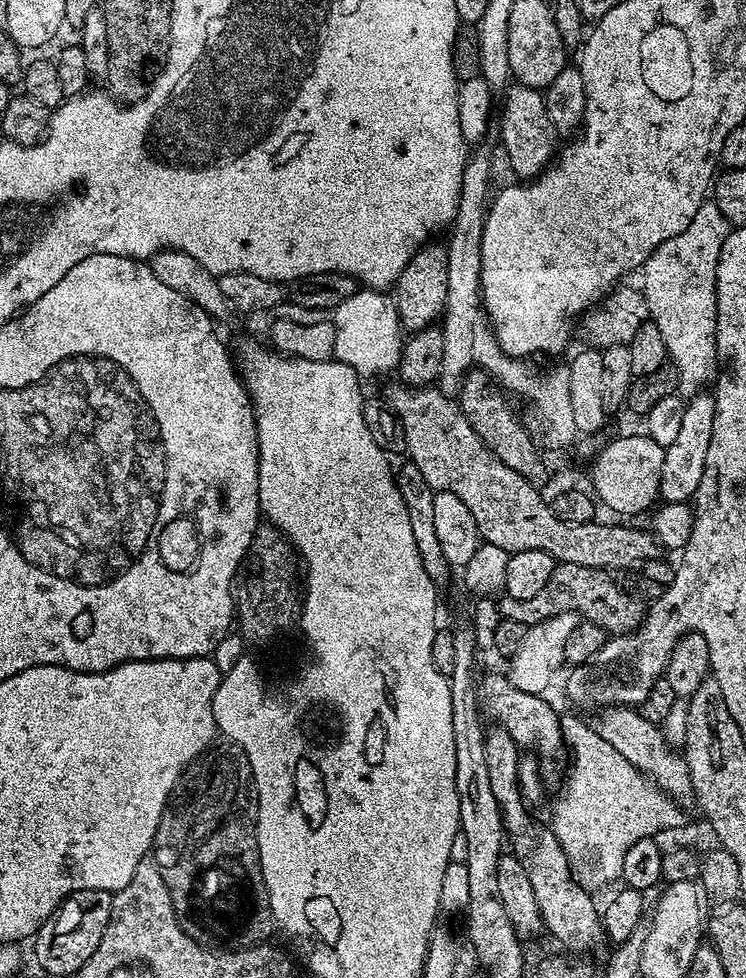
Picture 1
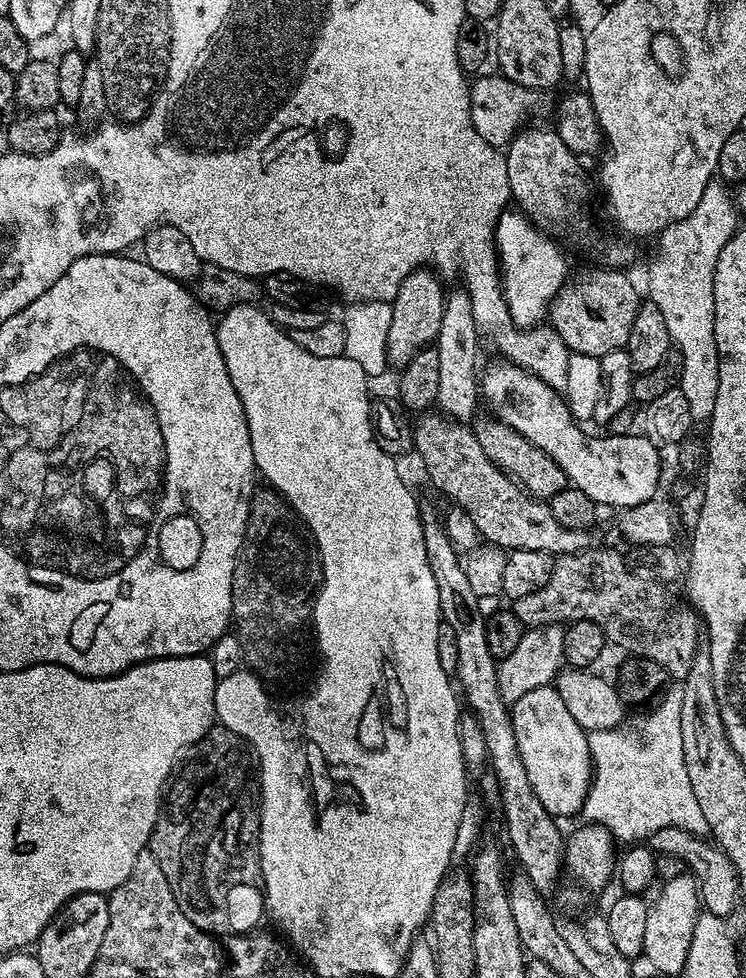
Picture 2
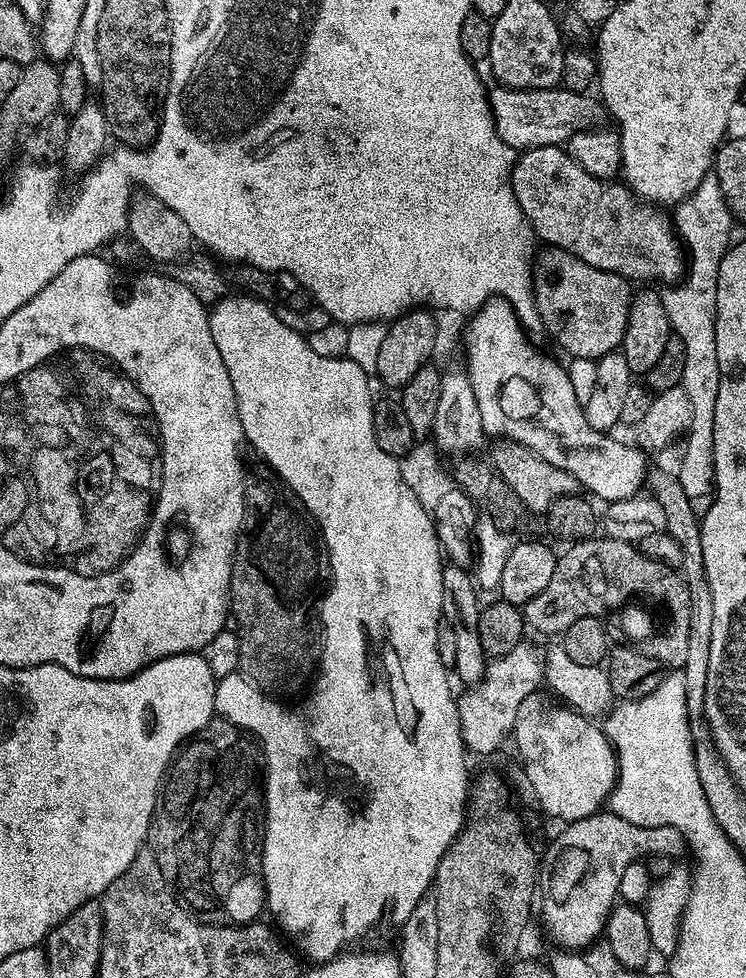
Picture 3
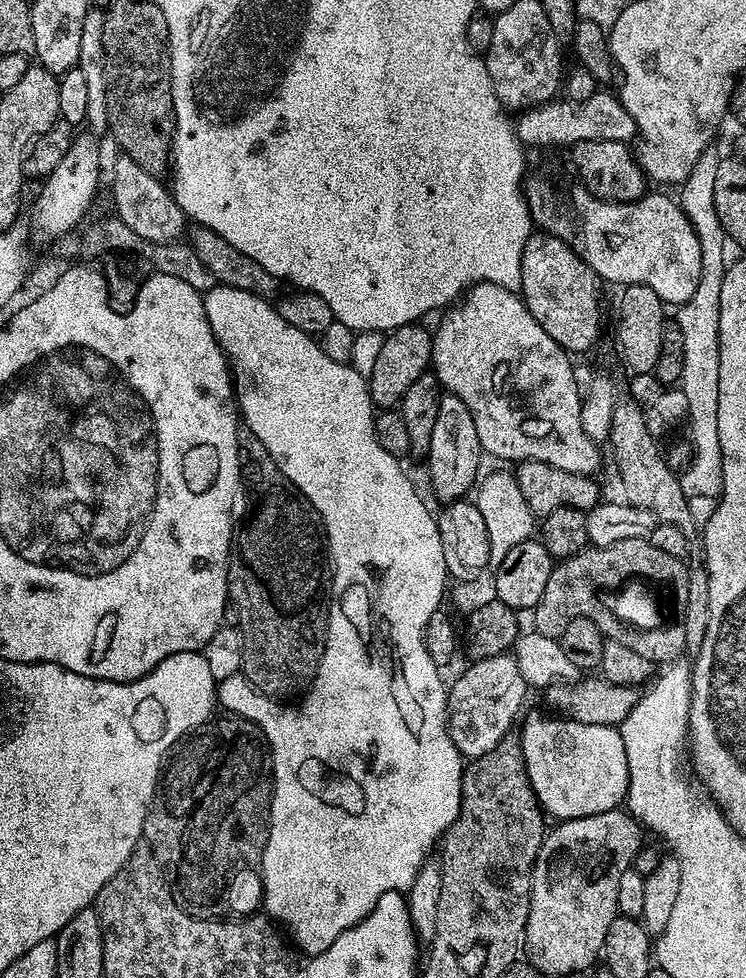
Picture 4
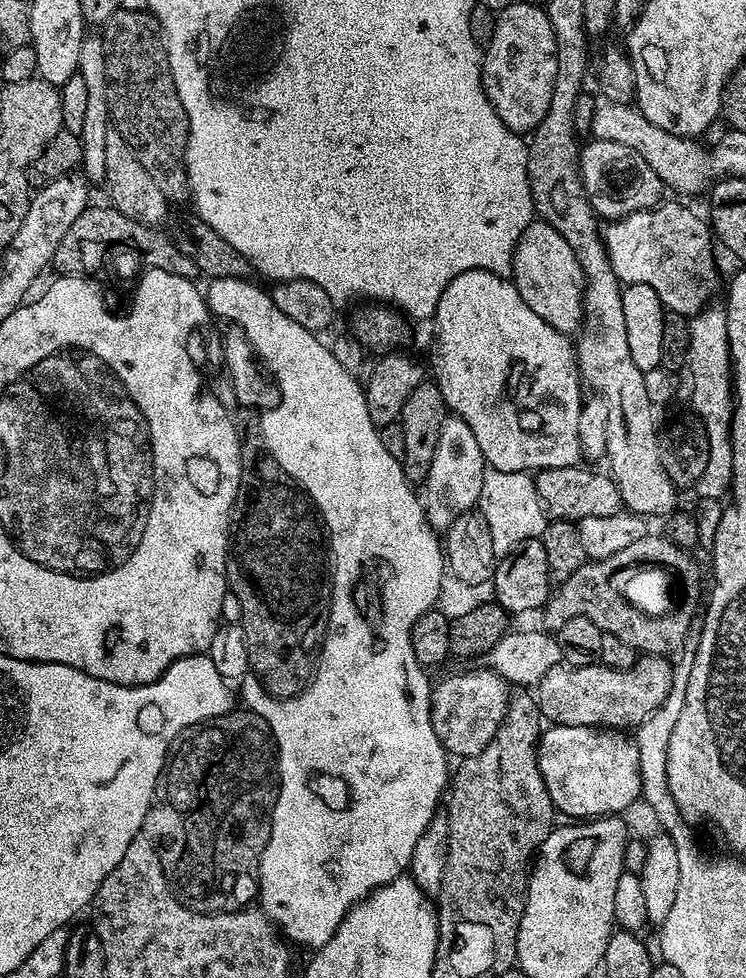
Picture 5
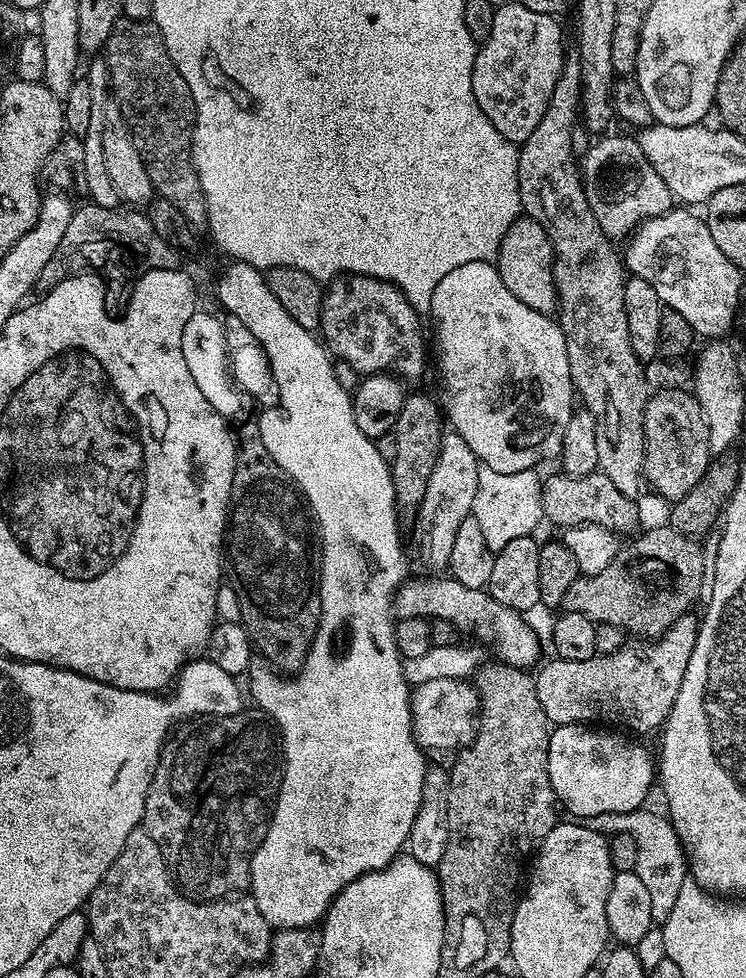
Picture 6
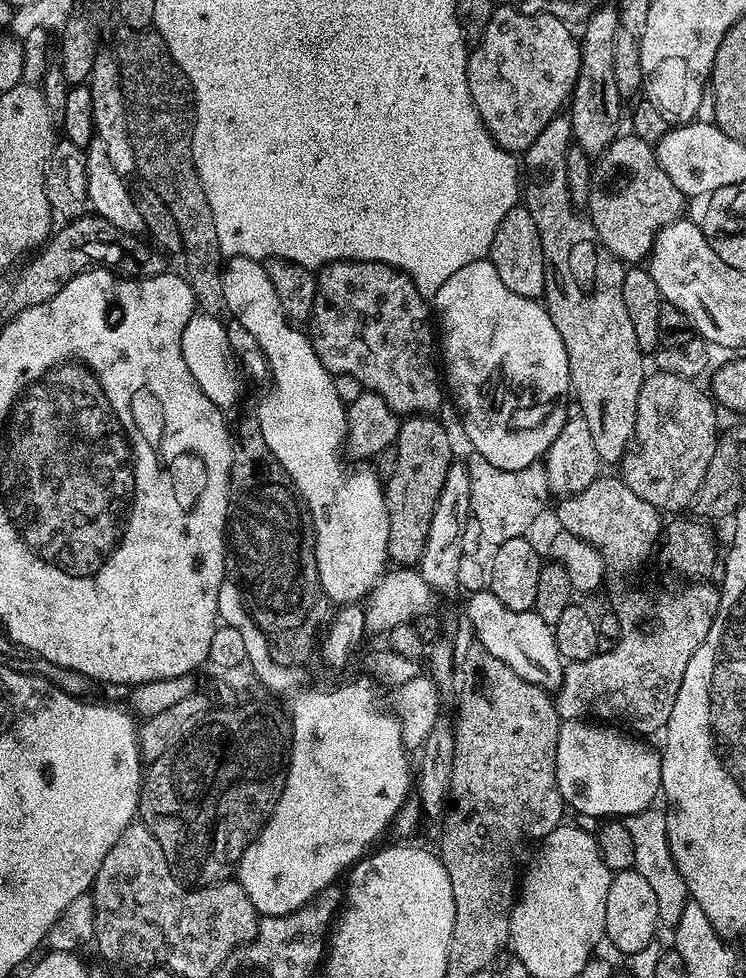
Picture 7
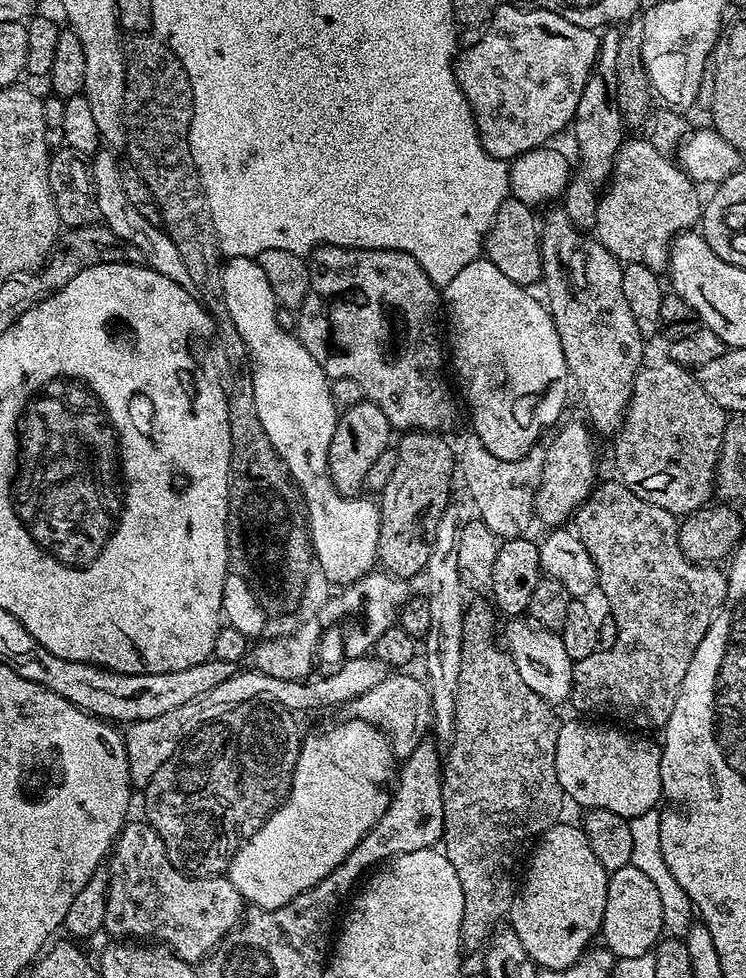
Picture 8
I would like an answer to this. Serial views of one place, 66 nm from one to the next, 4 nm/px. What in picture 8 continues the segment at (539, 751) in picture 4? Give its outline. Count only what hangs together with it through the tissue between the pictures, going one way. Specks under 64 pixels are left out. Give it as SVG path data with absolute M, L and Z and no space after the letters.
M576 718L580 720L564 720L561 723L560 729L558 730L558 750L554 754L554 762L556 763L556 769L558 770L558 782L562 786L562 790L564 791L565 797L569 801L572 800L576 804L581 804L581 809L591 810L593 808L605 808L606 810L610 810L614 814L618 814L619 816L627 816L629 818L633 816L637 816L638 814L646 814L646 810L650 810L651 808L656 808L657 805L661 803L662 793L664 787L662 786L662 762L660 761L660 750L661 745L659 743L656 744L652 740L643 740L643 735L633 734L631 731L625 730L623 727L620 728L603 728L600 724L587 724L587 719L584 718Z

